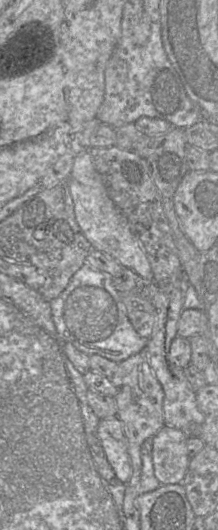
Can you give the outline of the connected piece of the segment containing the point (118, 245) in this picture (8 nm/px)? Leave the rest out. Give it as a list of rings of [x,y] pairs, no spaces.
[[[89,151],[75,157],[68,185],[76,221],[92,248],[110,255],[140,278],[152,280],[152,269],[144,248],[124,215],[108,195],[103,178],[97,172]]]

